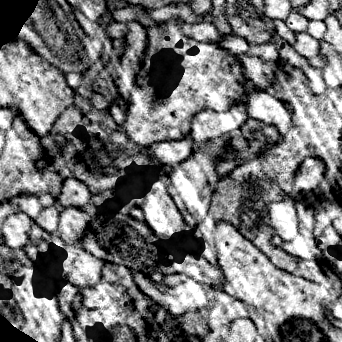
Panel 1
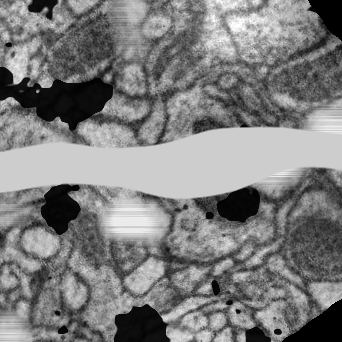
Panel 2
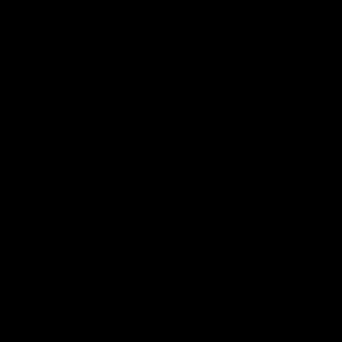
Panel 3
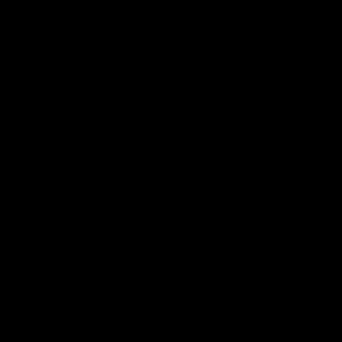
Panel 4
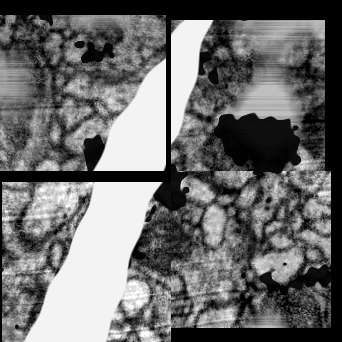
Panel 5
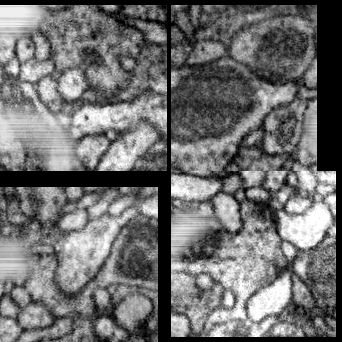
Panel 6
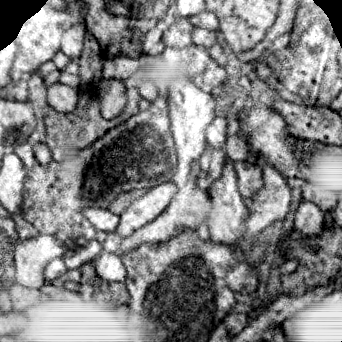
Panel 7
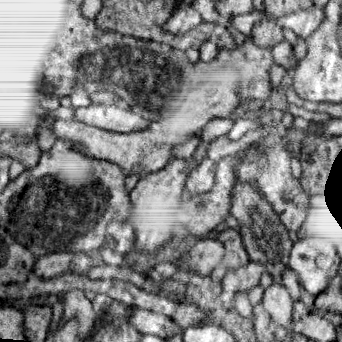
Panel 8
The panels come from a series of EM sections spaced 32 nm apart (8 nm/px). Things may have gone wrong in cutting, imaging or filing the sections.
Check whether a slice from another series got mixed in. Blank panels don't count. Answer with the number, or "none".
none

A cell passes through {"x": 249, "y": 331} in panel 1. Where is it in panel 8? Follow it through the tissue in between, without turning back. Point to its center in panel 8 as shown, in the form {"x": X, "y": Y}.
{"x": 266, "y": 33}

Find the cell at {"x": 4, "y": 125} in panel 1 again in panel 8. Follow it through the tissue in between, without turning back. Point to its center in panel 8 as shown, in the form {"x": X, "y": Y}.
{"x": 147, "y": 321}

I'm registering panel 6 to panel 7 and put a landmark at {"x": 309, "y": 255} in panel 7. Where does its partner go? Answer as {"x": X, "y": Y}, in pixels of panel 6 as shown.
{"x": 99, "y": 53}

